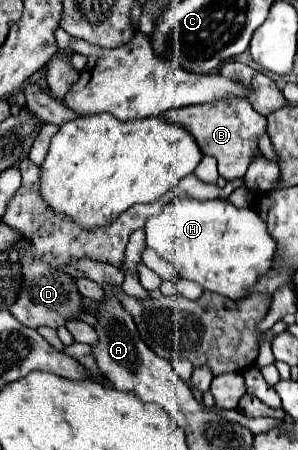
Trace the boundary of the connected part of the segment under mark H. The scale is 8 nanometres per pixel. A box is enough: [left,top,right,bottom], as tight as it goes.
[146,199,276,301]

